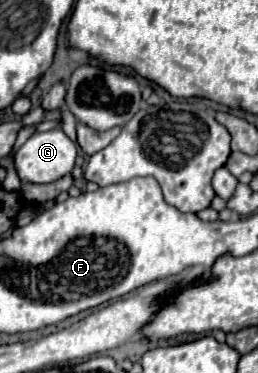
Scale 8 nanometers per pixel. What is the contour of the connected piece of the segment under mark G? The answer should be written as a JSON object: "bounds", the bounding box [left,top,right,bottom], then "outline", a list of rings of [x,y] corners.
{"bounds":[16,128,76,184],"outline":[[[62,128],[36,132],[16,152],[16,170],[22,182],[48,184],[72,172],[76,154],[76,144]]]}

